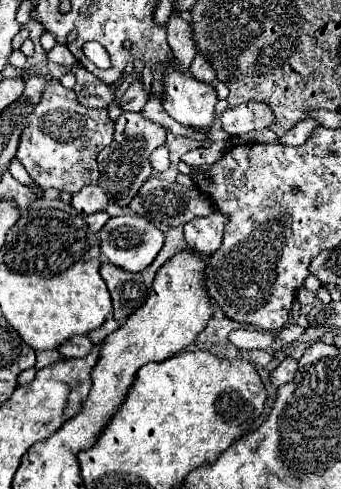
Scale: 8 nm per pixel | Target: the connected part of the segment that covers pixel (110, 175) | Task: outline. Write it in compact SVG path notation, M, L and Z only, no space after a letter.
M121 113L115 121L115 135L107 149L103 149L97 157L99 161L99 187L111 197L111 203L117 207L127 207L135 193L141 189L141 185L151 175L149 155L159 145L165 143L165 127L151 123L141 113Z

